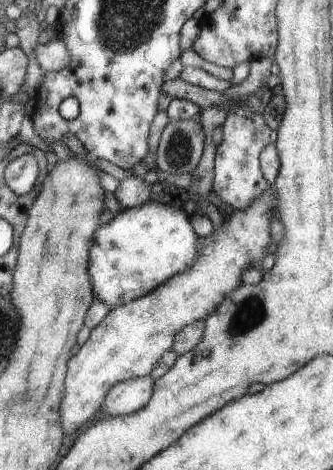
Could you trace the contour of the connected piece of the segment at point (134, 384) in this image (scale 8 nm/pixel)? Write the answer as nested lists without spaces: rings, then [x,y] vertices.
[[[139,374],[115,385],[107,393],[103,406],[100,408],[100,417],[118,417],[139,410],[152,393],[153,379]]]

